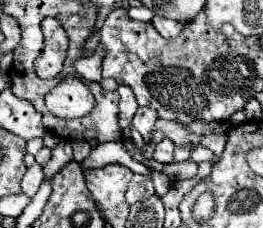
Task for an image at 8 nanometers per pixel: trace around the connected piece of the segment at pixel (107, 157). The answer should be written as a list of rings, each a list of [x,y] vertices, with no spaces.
[[[107,142],[107,144],[99,144],[91,150],[89,158],[85,158],[83,162],[79,162],[81,170],[93,170],[99,166],[107,166],[107,164],[123,164],[127,168],[131,168],[135,174],[143,174],[153,178],[149,166],[145,166],[143,162],[137,162],[131,158],[131,154],[125,150],[125,146],[121,142]]]

